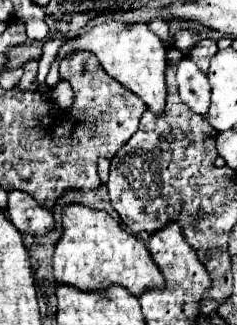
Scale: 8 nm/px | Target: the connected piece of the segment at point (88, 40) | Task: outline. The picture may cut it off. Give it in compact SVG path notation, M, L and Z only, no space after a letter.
M107 21L107 23L101 23L101 25L95 25L93 29L89 29L87 33L83 33L79 37L68 39L61 47L55 61L53 61L51 71L47 73L45 83L49 87L55 87L57 81L61 79L59 77L59 61L75 49L95 53L95 57L99 59L103 69L113 79L117 79L123 87L127 87L131 93L141 97L151 111L155 111L155 113L163 111L165 97L167 97L167 89L165 89L165 65L167 65L165 47L163 47L161 39L157 35L153 35L145 23Z

